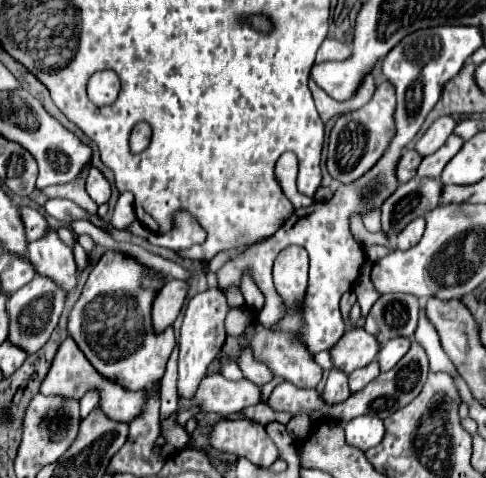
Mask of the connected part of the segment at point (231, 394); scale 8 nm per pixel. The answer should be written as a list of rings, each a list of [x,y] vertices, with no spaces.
[[[221,374],[205,376],[193,394],[193,398],[179,398],[179,408],[201,408],[213,414],[233,414],[245,406],[259,402],[259,388],[247,378],[241,382],[231,382]]]

